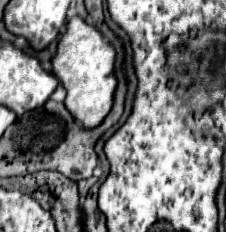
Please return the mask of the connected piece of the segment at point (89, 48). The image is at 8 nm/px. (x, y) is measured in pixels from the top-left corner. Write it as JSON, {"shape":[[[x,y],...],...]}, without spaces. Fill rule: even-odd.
{"shape":[[[72,16],[68,20],[66,32],[60,36],[56,54],[52,58],[52,74],[66,90],[66,110],[84,128],[100,126],[112,108],[112,96],[116,90],[116,78],[112,74],[114,54],[114,48],[94,26],[86,24],[80,16]]]}

